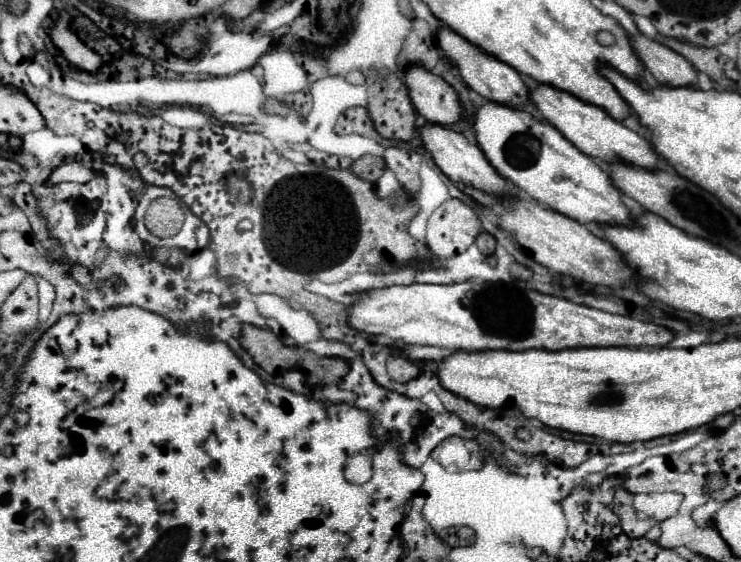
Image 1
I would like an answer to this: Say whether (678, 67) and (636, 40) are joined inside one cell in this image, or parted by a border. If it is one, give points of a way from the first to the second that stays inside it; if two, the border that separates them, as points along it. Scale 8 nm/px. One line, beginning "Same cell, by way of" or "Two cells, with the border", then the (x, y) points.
Same cell, by way of (670, 63)

